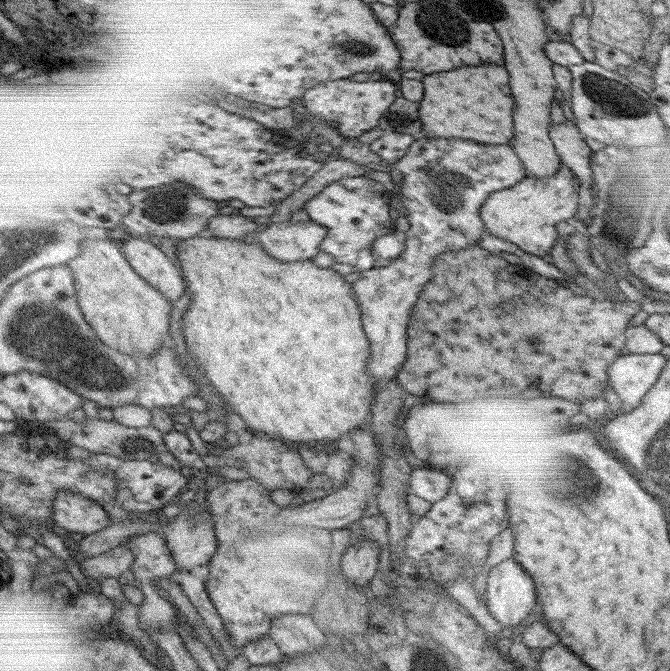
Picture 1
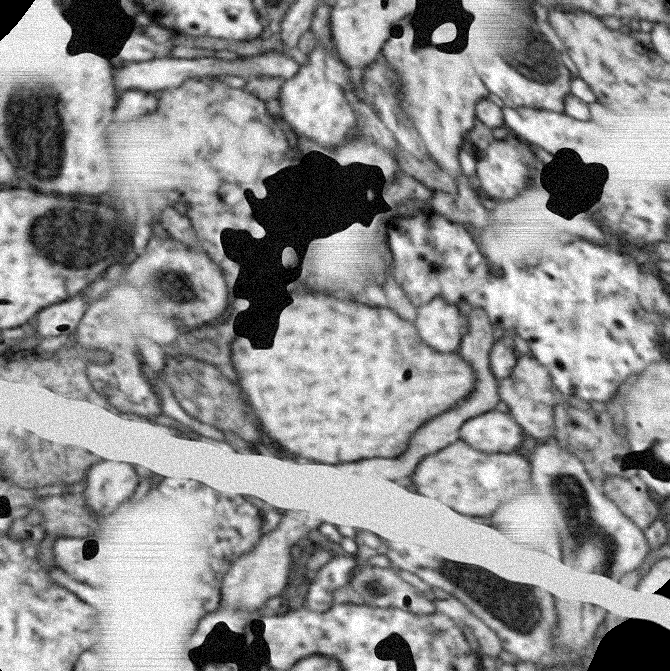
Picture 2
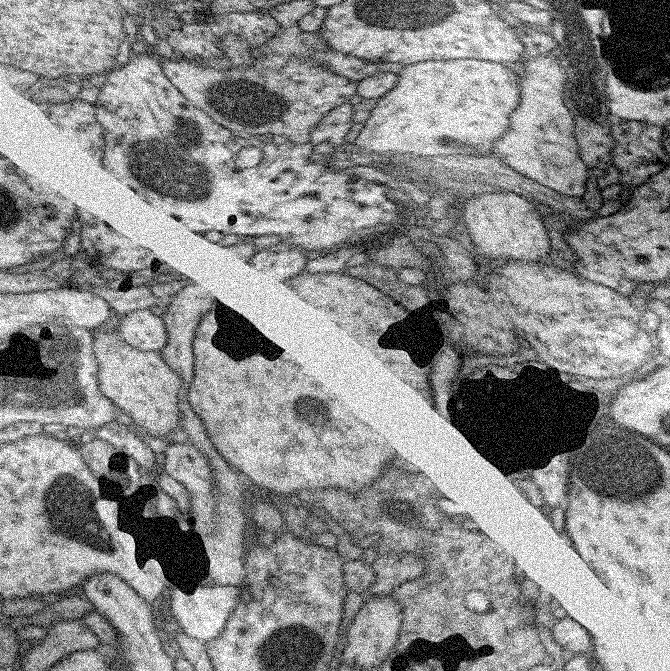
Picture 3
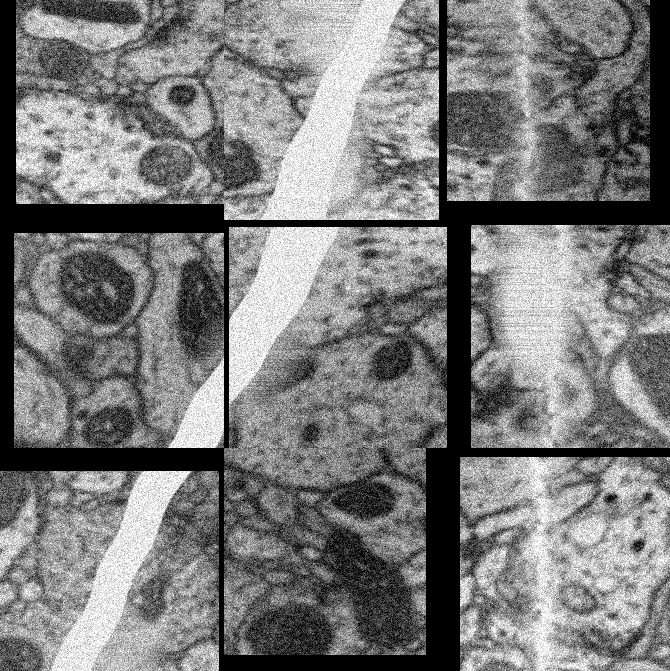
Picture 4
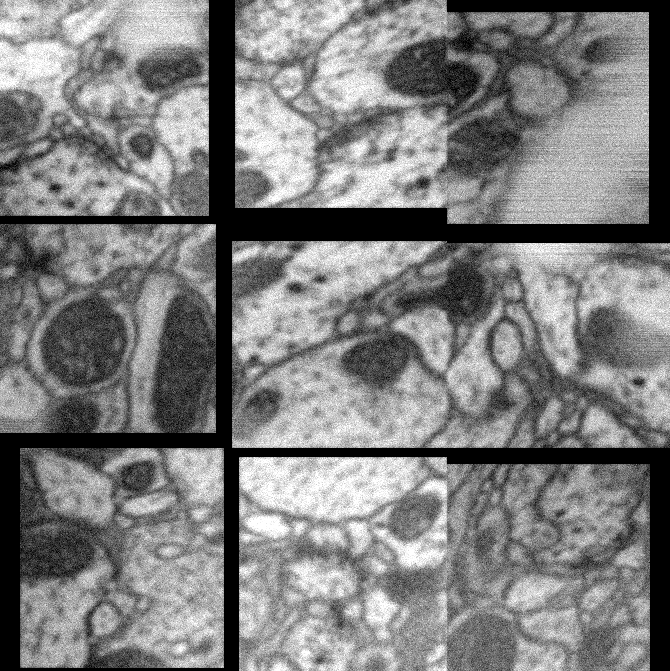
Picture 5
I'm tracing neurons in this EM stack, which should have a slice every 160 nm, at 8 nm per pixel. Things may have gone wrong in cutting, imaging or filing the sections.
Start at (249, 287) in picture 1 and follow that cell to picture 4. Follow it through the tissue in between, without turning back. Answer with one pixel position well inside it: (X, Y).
(330, 431)

